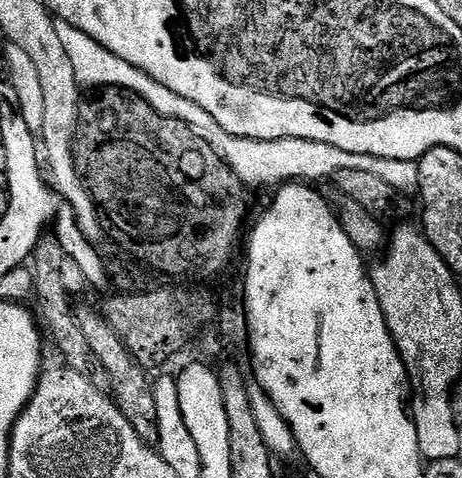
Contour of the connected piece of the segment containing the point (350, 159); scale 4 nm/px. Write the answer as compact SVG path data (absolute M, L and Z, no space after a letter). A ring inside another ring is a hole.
M55 21L55 33L59 35L59 41L63 43L63 48L67 48L67 56L71 59L71 64L75 67L75 76L82 87L100 88L114 84L133 84L138 78L141 80L139 93L155 112L159 112L168 118L183 120L192 130L195 130L199 137L207 140L211 148L222 158L222 160L239 176L239 180L246 188L253 186L273 186L280 187L282 184L291 182L301 182L304 180L309 184L321 184L324 180L332 179L335 172L343 168L359 168L359 172L372 172L374 176L380 176L391 184L399 193L406 196L413 196L419 190L419 168L417 162L408 162L407 160L387 160L386 158L376 158L366 154L356 154L355 152L343 152L335 149L331 144L323 144L315 140L303 140L302 138L280 138L279 140L255 140L254 138L240 138L231 136L219 124L215 124L213 117L203 108L195 104L185 102L183 96L171 92L171 88L165 88L155 79L147 74L142 74L139 68L127 64L115 52L103 48L103 44L91 40L87 32L79 32L71 24ZM93 86L93 87L89 87Z

